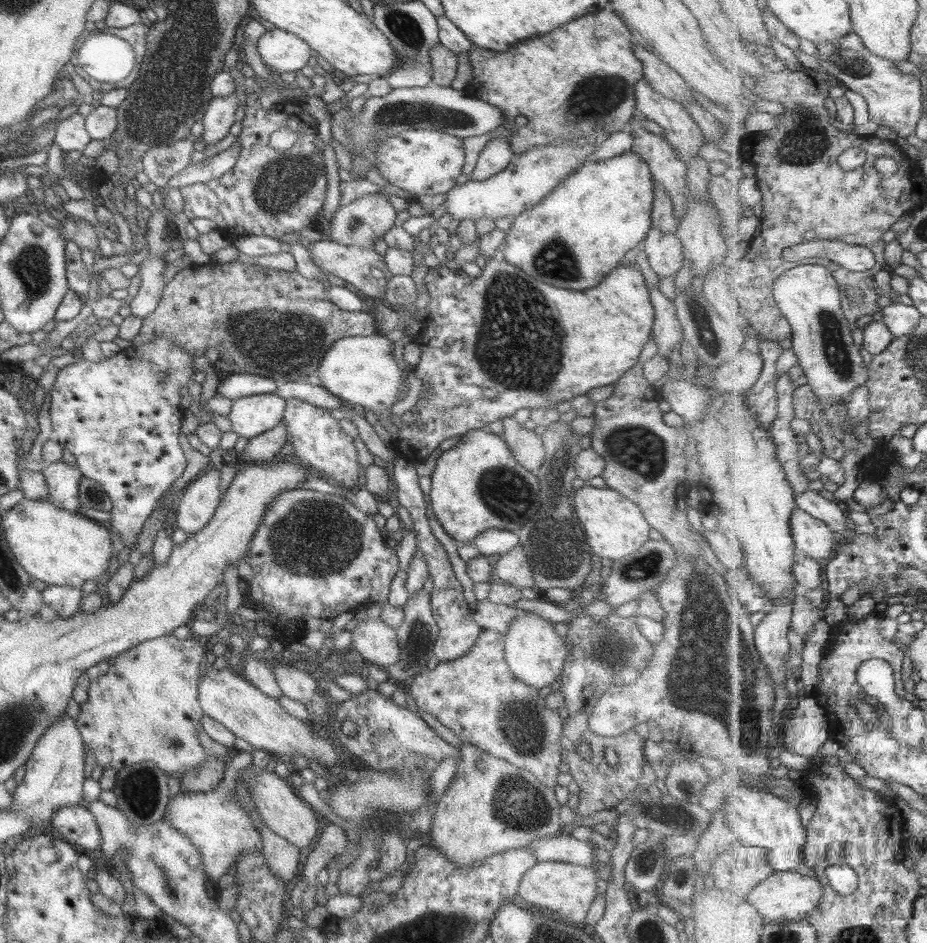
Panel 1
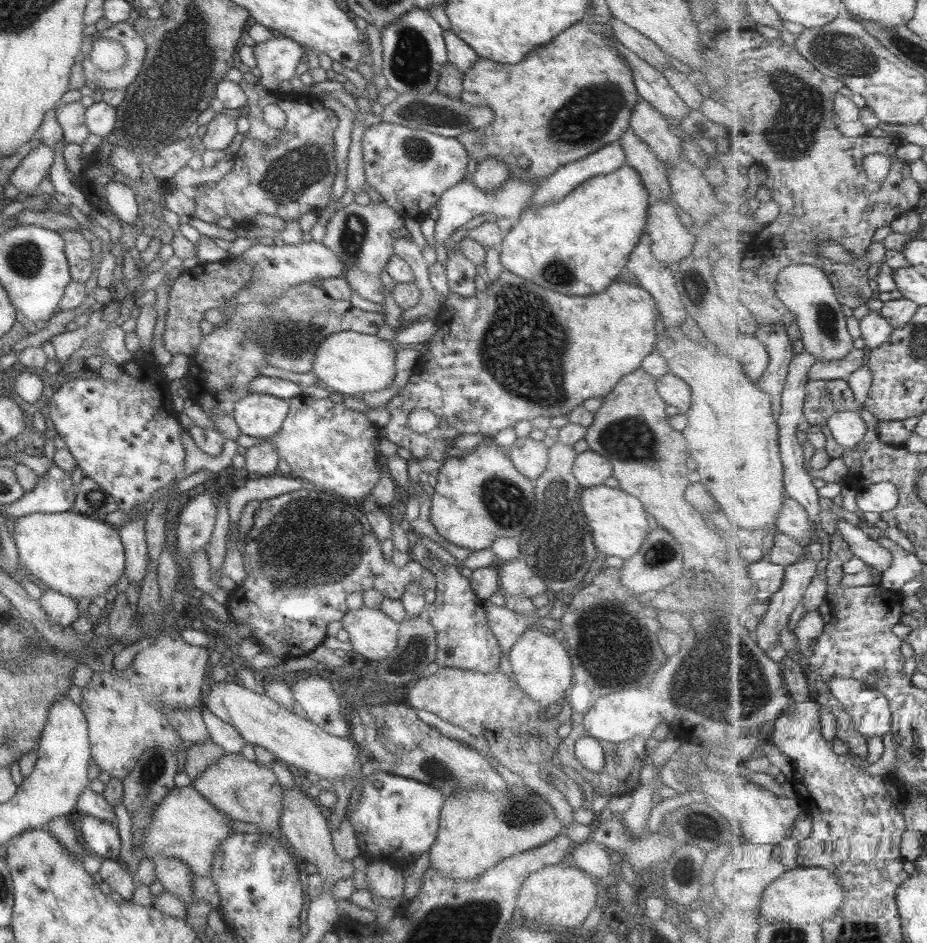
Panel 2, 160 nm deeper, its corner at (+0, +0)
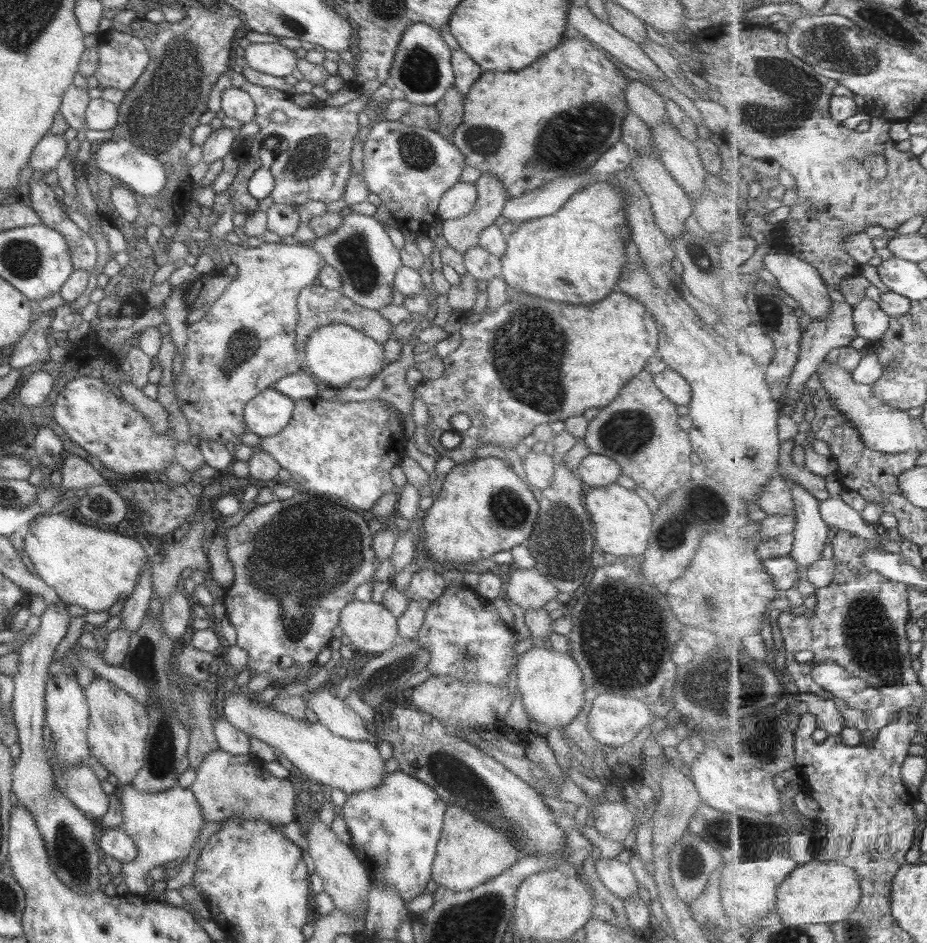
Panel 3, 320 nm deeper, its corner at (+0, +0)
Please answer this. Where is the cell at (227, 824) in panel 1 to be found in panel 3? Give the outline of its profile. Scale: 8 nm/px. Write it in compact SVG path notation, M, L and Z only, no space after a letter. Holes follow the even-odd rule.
M125 785L119 790L117 799L121 808L122 826L120 828L135 846L135 858L121 865L118 875L127 886L128 892L144 896L149 890L145 885L145 875L148 871L171 860L180 861L187 855L205 821L193 794L188 789L177 785L163 792L151 793L137 792L131 786Z

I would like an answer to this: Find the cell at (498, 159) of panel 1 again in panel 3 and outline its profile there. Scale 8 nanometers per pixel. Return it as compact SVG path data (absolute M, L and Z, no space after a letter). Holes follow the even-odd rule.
M481 172L474 187L476 199L465 216L437 222L438 234L461 255L477 245L479 233L493 225L507 200L503 185L490 173Z

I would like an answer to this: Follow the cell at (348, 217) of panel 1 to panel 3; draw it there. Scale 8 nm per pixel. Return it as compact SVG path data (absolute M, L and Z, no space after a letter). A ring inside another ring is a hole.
M345 211L342 223L325 236L313 241L296 242L317 252L323 263L339 273L340 292L353 304L379 311L392 301L393 278L400 267L399 249L391 243L383 226L372 216Z

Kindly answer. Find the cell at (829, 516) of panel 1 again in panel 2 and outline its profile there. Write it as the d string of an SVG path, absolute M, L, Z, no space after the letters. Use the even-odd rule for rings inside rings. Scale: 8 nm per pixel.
M842 517L836 518L836 521L836 532L841 532L846 538L854 556L876 571L880 571L881 574L891 569L895 558L890 550L881 546L878 540L869 538L857 525L850 524Z

